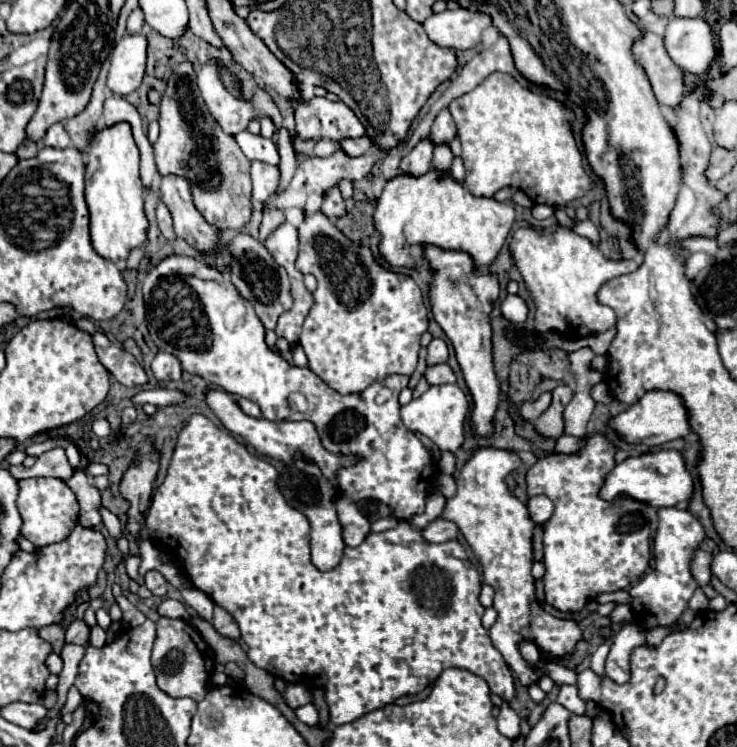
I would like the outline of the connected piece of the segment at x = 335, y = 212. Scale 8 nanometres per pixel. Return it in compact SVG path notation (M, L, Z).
M330 188L326 194L324 194L324 204L322 204L322 212L328 216L328 218L340 218L346 214L346 208L344 208L344 198L336 188Z

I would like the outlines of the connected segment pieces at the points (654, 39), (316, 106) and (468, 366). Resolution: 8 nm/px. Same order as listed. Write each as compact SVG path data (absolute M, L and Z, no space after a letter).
M628 10L628 18L642 32L642 36L632 46L636 64L646 72L656 98L662 104L676 108L682 98L682 68L676 68L676 64L668 56L664 40L654 32L646 30L644 26L640 26L640 20L634 16L632 10Z
M312 98L300 102L294 112L294 136L300 140L344 140L364 136L364 126L344 102Z
M422 244L422 252L432 272L430 304L434 320L450 338L464 380L472 392L474 400L472 426L482 436L488 436L492 432L492 416L500 400L500 388L492 366L492 328L490 328L490 312L494 310L494 302L500 296L500 280L496 274L480 272L472 256L466 252L442 250L432 244Z

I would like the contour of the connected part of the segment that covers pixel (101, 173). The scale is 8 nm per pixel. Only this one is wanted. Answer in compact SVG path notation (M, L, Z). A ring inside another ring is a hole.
M118 122L114 126L106 126L90 134L90 152L86 160L86 204L90 210L90 238L94 250L112 262L118 258L128 258L132 248L138 248L146 242L146 228L148 220L144 216L144 188L140 182L138 166L140 166L140 152L134 144L132 130L128 122Z

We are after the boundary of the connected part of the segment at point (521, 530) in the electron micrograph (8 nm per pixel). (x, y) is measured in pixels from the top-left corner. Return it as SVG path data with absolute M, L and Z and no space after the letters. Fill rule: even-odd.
M482 448L482 459L468 460L456 480L458 490L448 500L442 518L454 522L466 542L470 544L476 560L482 566L482 580L496 590L494 608L498 612L496 624L490 628L490 638L494 646L504 656L506 664L514 670L524 686L538 680L542 672L528 668L518 654L520 638L532 640L544 652L552 656L570 654L582 632L574 620L560 620L550 616L540 608L534 594L532 568L532 530L534 522L528 516L526 504L510 494L504 478L520 466L520 458L505 449Z

